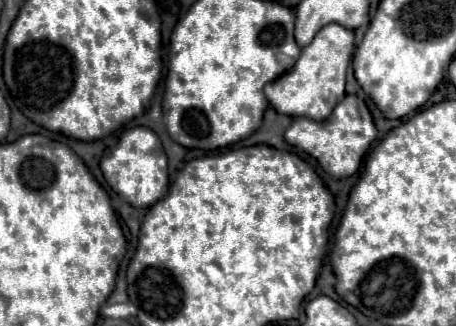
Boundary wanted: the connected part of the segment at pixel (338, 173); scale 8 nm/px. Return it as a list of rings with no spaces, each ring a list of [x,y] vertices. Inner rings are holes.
[[[345,95],[345,99],[333,109],[333,113],[325,121],[311,121],[307,117],[293,119],[291,127],[285,131],[285,141],[319,161],[319,165],[335,179],[345,179],[353,175],[363,161],[363,155],[371,147],[377,137],[377,129],[373,125],[371,113],[357,95]]]

